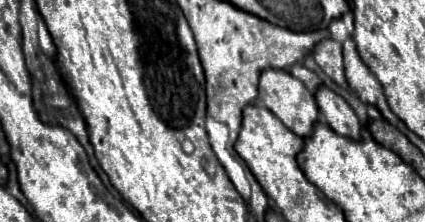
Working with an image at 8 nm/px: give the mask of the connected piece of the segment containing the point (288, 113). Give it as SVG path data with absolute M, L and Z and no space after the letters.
M265 69L259 79L259 99L267 105L269 111L273 111L283 121L283 125L289 131L293 131L295 135L299 135L303 139L311 135L311 131L317 123L317 117L319 117L317 103L315 103L313 95L307 91L307 87L299 79L295 79L289 71Z

